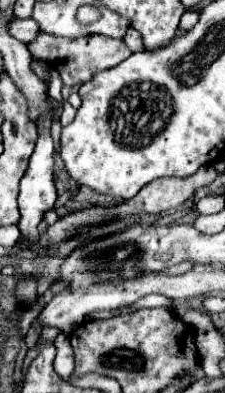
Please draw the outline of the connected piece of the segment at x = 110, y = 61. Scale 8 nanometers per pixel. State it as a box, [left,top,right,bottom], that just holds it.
[28,32,132,86]

